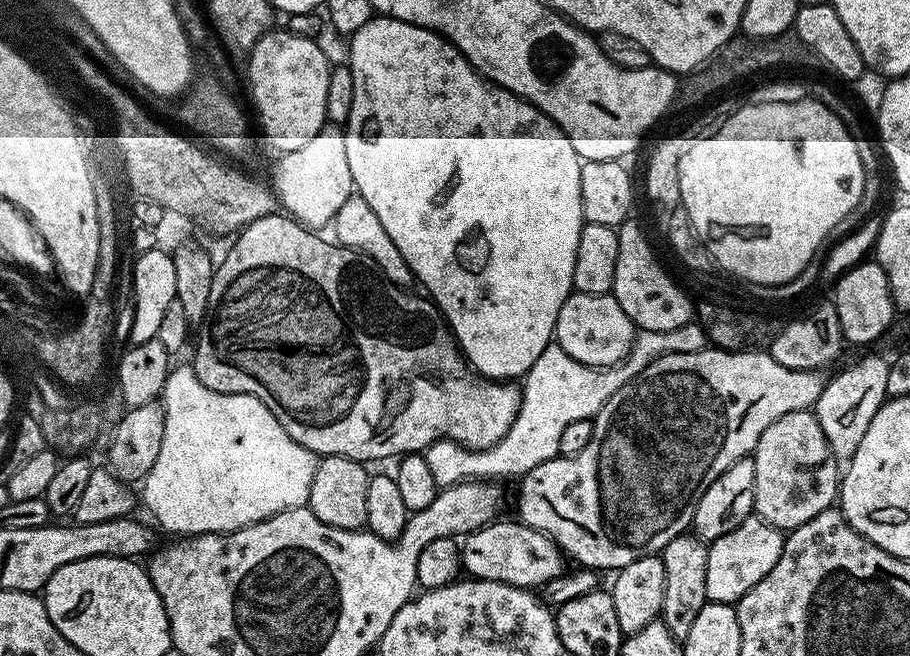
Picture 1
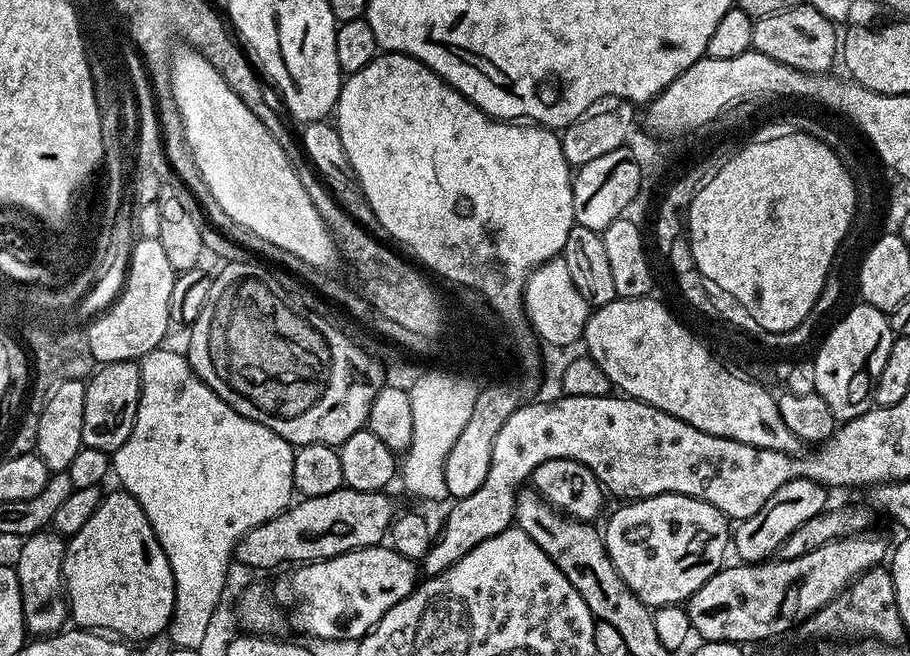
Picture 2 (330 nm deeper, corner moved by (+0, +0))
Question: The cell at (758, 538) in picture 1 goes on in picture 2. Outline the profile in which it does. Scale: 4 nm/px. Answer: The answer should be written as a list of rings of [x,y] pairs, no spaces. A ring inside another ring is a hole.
[[[791,480],[786,486],[778,486],[774,495],[766,501],[766,506],[758,510],[758,514],[750,514],[750,518],[739,521],[734,528],[734,552],[744,562],[764,562],[779,549],[780,544],[802,526],[802,522],[810,522],[820,512],[829,507],[829,489],[813,480]]]

